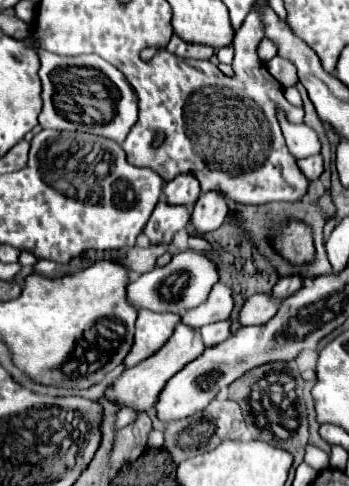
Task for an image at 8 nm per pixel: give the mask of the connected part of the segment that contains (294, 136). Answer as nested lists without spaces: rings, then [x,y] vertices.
[[[280,116],[280,126],[286,138],[286,146],[296,160],[302,160],[320,152],[318,136],[306,124],[290,124],[288,120],[284,120],[284,116]]]

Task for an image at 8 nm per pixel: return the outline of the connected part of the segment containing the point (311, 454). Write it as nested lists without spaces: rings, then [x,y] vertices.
[[[308,446],[308,448],[306,448],[304,462],[306,462],[308,466],[312,466],[314,470],[326,470],[326,468],[328,468],[328,456],[326,456],[322,450],[314,448],[314,446]]]

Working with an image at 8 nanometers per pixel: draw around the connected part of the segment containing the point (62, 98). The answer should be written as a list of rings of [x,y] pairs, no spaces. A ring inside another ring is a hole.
[[[46,50],[38,52],[40,58],[40,82],[42,82],[42,112],[38,124],[52,130],[88,132],[104,136],[122,144],[138,120],[138,98],[112,64],[96,54],[82,56],[58,56]]]

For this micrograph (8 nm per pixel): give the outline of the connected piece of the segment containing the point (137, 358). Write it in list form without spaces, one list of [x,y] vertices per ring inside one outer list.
[[[140,310],[136,320],[136,338],[128,356],[124,358],[124,366],[136,366],[144,358],[152,356],[158,348],[162,348],[166,340],[172,336],[178,322],[178,314],[158,314],[150,310]]]

